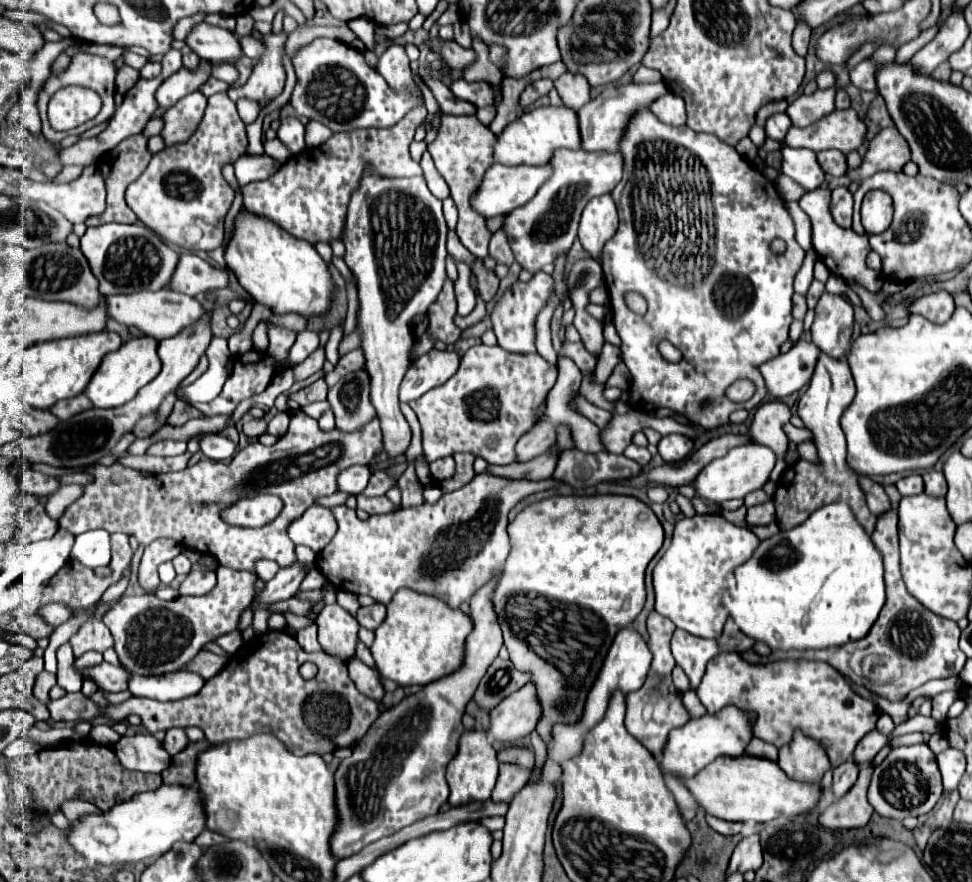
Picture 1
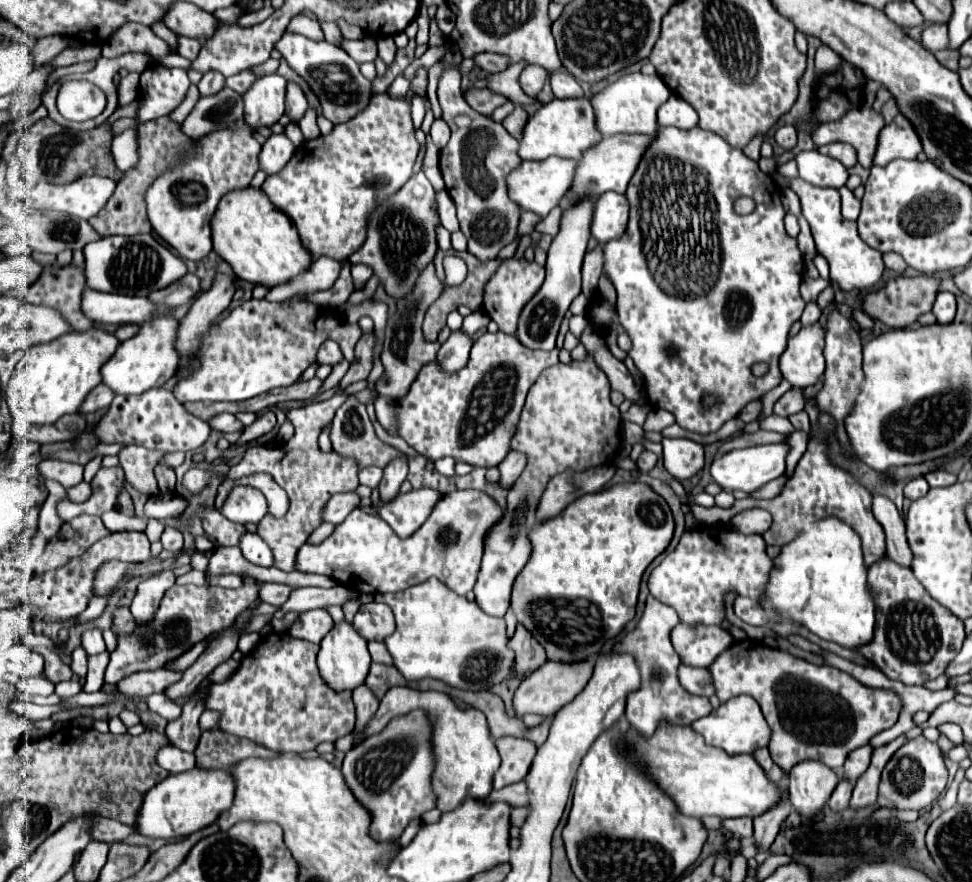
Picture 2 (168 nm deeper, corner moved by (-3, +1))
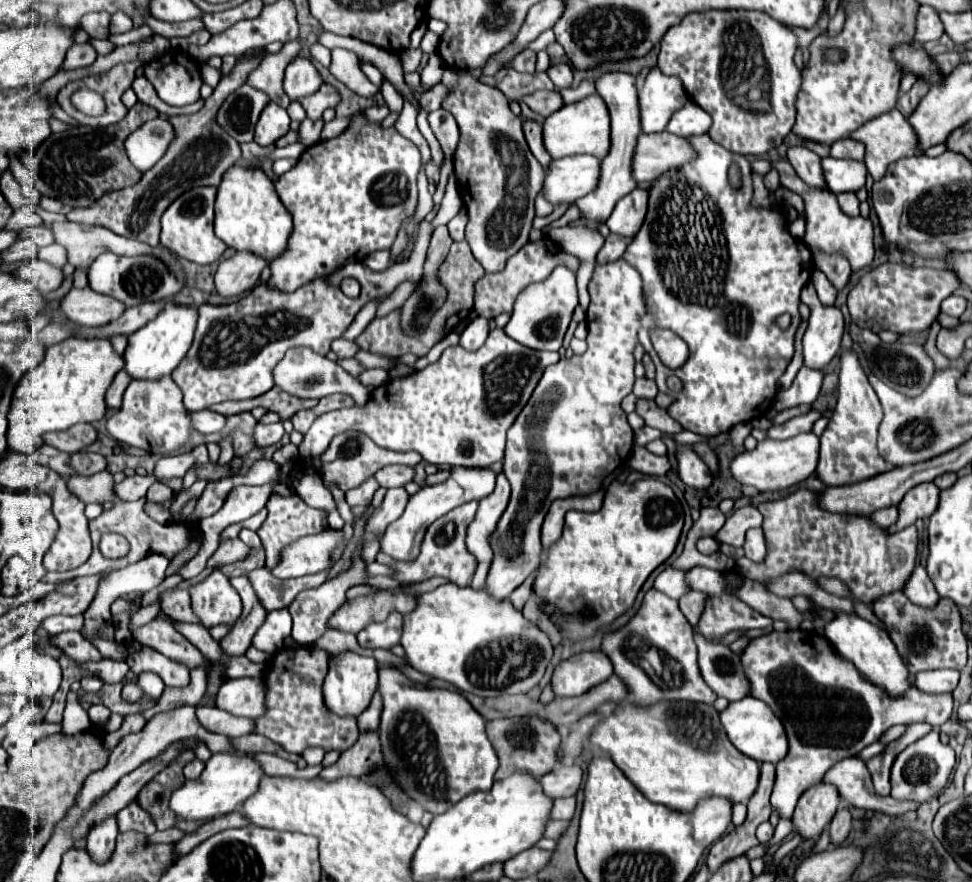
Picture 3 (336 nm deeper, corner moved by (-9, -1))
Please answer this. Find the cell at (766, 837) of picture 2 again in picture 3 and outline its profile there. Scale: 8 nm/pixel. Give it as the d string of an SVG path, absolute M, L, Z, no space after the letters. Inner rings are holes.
M785 630L785 632L769 632L749 642L749 646L741 654L741 664L745 670L745 676L749 676L751 682L751 696L763 700L783 722L789 738L789 754L785 760L781 760L775 768L775 786L771 794L771 806L779 810L781 818L791 818L795 804L799 796L815 782L823 778L823 774L837 764L843 758L855 756L865 746L879 740L879 736L895 726L895 724L909 724L909 722L929 722L933 726L941 726L951 718L951 694L925 694L917 688L911 688L905 696L897 700L889 700L889 696L865 682L857 668L841 658L833 644L817 634L815 630Z

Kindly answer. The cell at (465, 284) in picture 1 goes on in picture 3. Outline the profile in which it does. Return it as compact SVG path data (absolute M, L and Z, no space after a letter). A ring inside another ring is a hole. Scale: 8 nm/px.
M461 208L461 212L447 224L451 236L455 238L455 242L465 238L465 224L467 224L467 212L465 212L465 208Z

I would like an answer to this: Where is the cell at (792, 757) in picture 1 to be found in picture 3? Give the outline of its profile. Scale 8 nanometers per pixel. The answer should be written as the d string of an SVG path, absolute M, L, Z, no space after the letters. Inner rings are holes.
M815 784L799 798L795 814L793 814L793 826L795 832L803 840L819 838L823 828L831 822L837 808L841 804L841 798L831 784Z

